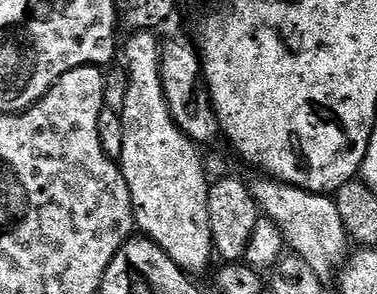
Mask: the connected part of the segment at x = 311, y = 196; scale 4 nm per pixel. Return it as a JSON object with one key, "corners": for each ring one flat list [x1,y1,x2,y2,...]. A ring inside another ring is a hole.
{"corners":[[264,180,251,181,250,184,251,199,262,213,263,219,268,220,280,231,285,245,295,255,301,256,306,266,314,270,314,274,328,278,332,267,334,272,350,248,348,233,342,226,342,220,338,218,335,201,329,195,308,192,305,188,294,187,293,184]]}

